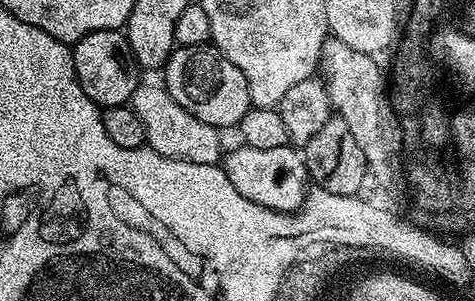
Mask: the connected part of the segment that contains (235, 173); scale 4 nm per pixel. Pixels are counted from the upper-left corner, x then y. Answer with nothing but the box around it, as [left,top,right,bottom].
[222,145,310,211]

